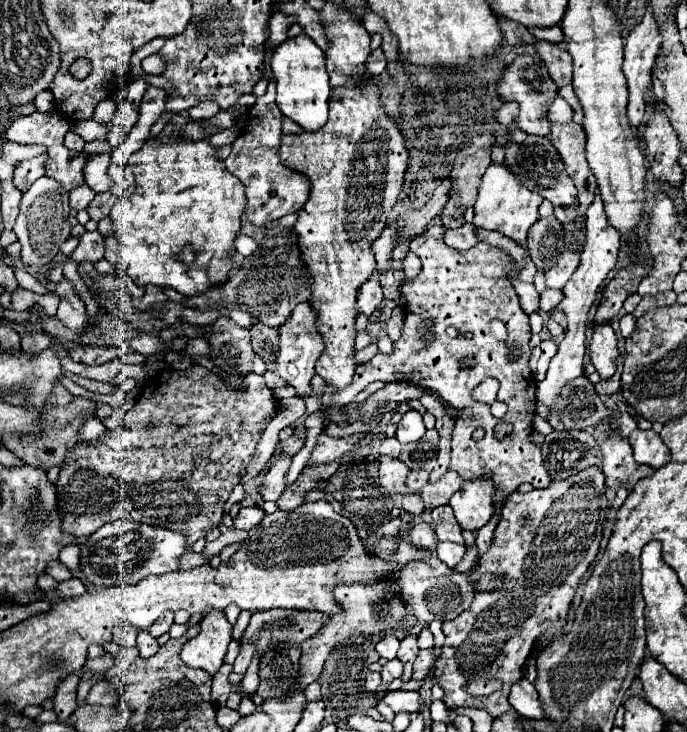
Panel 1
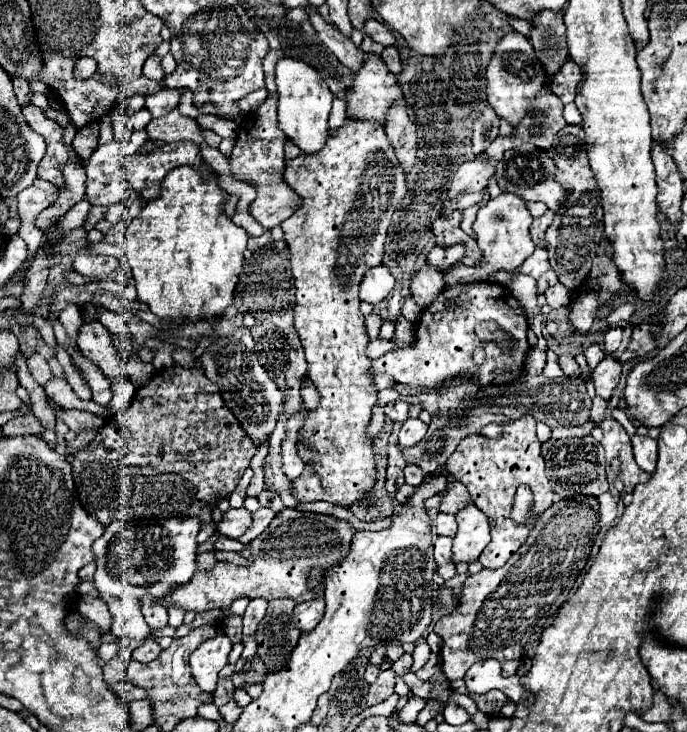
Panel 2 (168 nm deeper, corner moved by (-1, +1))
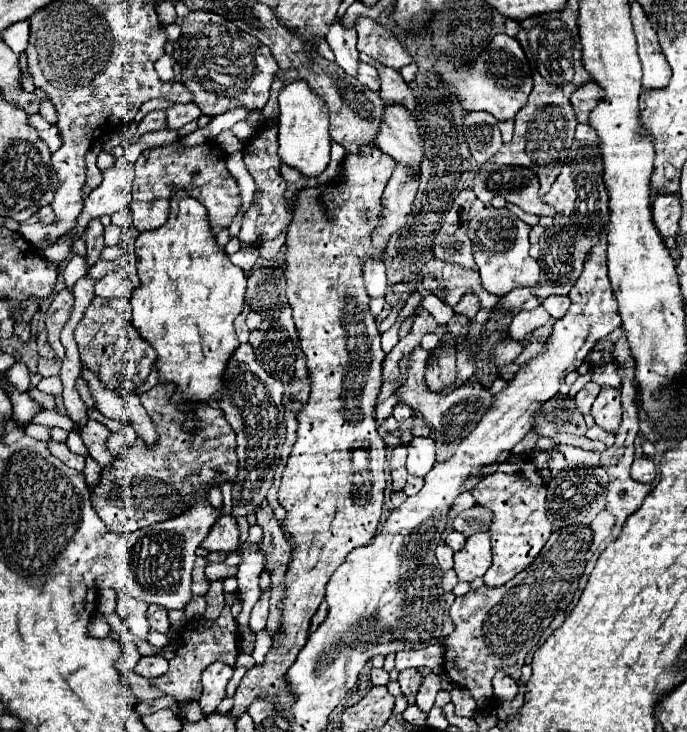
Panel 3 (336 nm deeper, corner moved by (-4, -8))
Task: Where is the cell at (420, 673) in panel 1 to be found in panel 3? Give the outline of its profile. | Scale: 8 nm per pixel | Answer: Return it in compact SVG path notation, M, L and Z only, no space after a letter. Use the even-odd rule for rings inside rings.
M428 673L424 677L424 683L420 687L420 693L418 693L418 699L416 699L416 705L428 713L434 705L434 699L436 699L436 693L440 691L440 675L436 673Z

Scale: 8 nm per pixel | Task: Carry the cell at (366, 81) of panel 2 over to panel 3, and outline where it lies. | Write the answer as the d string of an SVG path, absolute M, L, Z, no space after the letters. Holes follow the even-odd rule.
M386 105L386 119L376 139L382 153L390 155L396 163L412 169L420 175L420 163L424 161L424 143L418 133L418 125L412 113L400 105Z

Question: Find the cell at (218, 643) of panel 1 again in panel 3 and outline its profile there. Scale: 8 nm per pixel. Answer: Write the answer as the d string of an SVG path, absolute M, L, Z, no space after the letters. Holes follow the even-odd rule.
M212 663L202 673L202 695L198 699L198 705L204 715L210 715L216 711L220 701L226 697L226 685L232 677L232 667L226 667L224 663Z

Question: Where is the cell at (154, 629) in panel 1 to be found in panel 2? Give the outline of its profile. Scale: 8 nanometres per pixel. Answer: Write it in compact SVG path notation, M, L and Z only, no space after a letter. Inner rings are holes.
M143 598L143 616L151 630L161 630L167 626L167 608L151 602L151 598Z

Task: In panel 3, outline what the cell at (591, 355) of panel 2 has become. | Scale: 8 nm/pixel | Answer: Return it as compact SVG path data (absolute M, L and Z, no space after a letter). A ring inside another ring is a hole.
M586 383L586 387L582 387L580 391L578 391L578 395L576 395L576 409L582 413L582 415L588 415L590 413L590 407L592 407L592 403L594 403L594 399L596 399L596 395L600 393L600 387L596 385L596 383Z

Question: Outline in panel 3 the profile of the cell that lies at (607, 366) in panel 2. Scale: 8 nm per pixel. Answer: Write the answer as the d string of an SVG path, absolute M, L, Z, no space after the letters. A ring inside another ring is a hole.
M604 387L592 405L592 417L596 425L602 427L606 433L616 433L620 427L620 415L620 391L614 387Z

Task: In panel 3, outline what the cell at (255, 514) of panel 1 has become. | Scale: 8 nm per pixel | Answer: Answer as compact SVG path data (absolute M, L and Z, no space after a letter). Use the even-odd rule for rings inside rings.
M222 515L206 535L206 539L200 543L206 551L234 551L238 547L238 523L232 515Z

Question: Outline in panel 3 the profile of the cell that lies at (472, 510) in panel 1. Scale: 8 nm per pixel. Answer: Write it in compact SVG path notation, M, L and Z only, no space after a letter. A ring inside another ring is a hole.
M476 533L470 535L464 549L460 549L454 555L454 571L460 581L474 581L476 577L482 577L492 563L492 551L490 551L490 537L488 533Z

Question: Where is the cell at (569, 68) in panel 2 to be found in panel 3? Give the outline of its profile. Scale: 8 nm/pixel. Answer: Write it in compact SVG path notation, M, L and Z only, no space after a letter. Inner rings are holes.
M588 83L586 87L580 87L578 91L574 91L572 95L572 103L574 103L574 111L576 111L576 119L578 123L588 123L590 111L596 107L596 103L600 103L604 99L604 91L596 85L596 83Z

